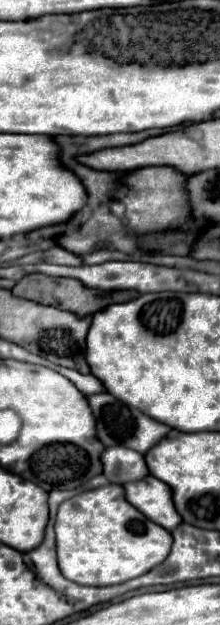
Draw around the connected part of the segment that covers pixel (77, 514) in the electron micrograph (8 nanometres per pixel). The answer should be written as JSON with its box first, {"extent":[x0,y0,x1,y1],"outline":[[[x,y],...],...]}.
{"extent":[55,485,173,585],"outline":[[[121,485],[83,491],[59,505],[55,519],[57,563],[63,577],[79,585],[117,585],[159,565],[171,551],[173,537],[127,503]]]}

